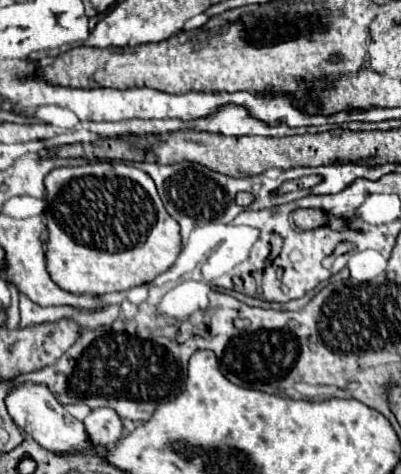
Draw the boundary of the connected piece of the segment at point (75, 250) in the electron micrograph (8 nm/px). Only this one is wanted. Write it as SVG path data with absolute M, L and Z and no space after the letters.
M97 161L79 167L57 167L47 179L47 271L51 279L73 295L103 295L145 285L173 267L181 253L179 223L163 207L155 183L137 167L121 161Z

